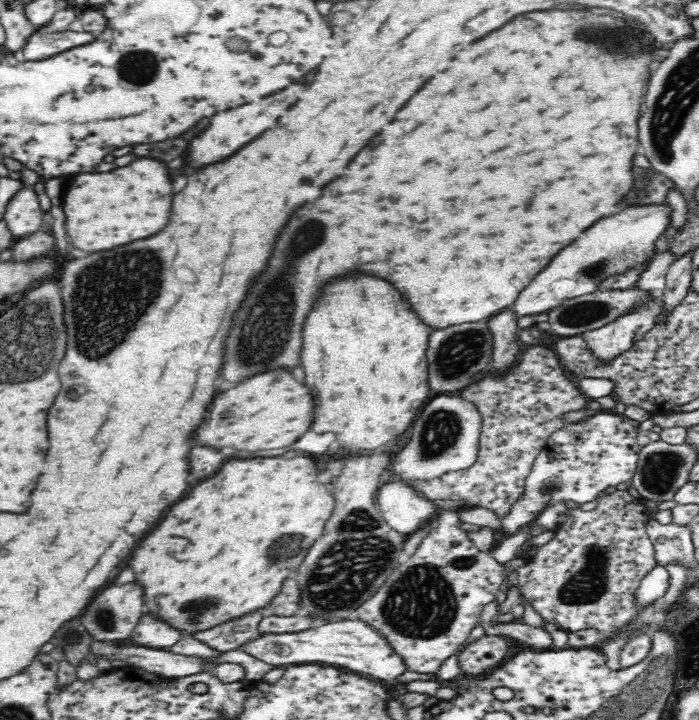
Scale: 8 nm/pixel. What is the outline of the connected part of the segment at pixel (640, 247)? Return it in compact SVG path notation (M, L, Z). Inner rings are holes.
M668 202L642 203L642 206L624 206L618 214L598 220L590 226L590 230L566 246L554 262L550 262L550 266L518 296L512 306L516 315L547 313L567 298L598 290L602 280L648 267L657 255L656 245L667 234L674 214L674 208Z

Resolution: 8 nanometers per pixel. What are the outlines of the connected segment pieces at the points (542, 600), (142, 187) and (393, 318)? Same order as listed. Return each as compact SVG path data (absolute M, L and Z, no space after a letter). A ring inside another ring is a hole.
M618 489L612 493L603 493L600 495L597 505L591 511L582 511L578 506L569 505L569 512L567 519L560 523L556 531L554 531L554 537L546 544L540 546L537 555L527 561L524 565L519 566L517 587L523 601L521 604L530 604L530 606L544 617L545 622L550 624L556 624L566 632L576 632L576 630L584 630L584 628L597 628L601 636L611 635L611 632L618 627L621 627L624 623L627 623L638 611L642 608L637 608L634 604L634 593L640 586L640 580L648 574L657 564L654 558L655 548L654 543L650 540L647 533L647 522L650 516L642 501L633 497L628 490Z
M136 158L130 162L130 166L116 168L102 174L78 174L70 182L66 190L66 198L64 198L64 207L68 216L66 228L72 242L82 250L94 252L94 250L108 250L114 246L122 246L126 242L160 232L168 224L168 218L170 218L172 196L174 196L174 188L172 188L170 172L166 164L156 158Z
M350 272L326 282L302 330L304 380L316 398L314 430L336 432L346 453L380 448L392 436L402 434L418 414L416 408L430 396L426 352L432 332L434 328L418 316L406 296L386 278L368 272Z

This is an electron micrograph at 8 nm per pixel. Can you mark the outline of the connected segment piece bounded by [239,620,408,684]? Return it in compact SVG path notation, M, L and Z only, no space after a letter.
M352 620L350 622L328 622L301 631L258 633L254 638L243 642L239 649L268 664L321 663L376 678L384 684L388 680L408 677L403 660L373 628L359 620L356 622L352 622Z

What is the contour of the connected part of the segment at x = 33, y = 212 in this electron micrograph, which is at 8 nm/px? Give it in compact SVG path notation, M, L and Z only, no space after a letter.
M22 185L6 206L4 221L16 240L30 236L44 228L38 193L30 185Z

